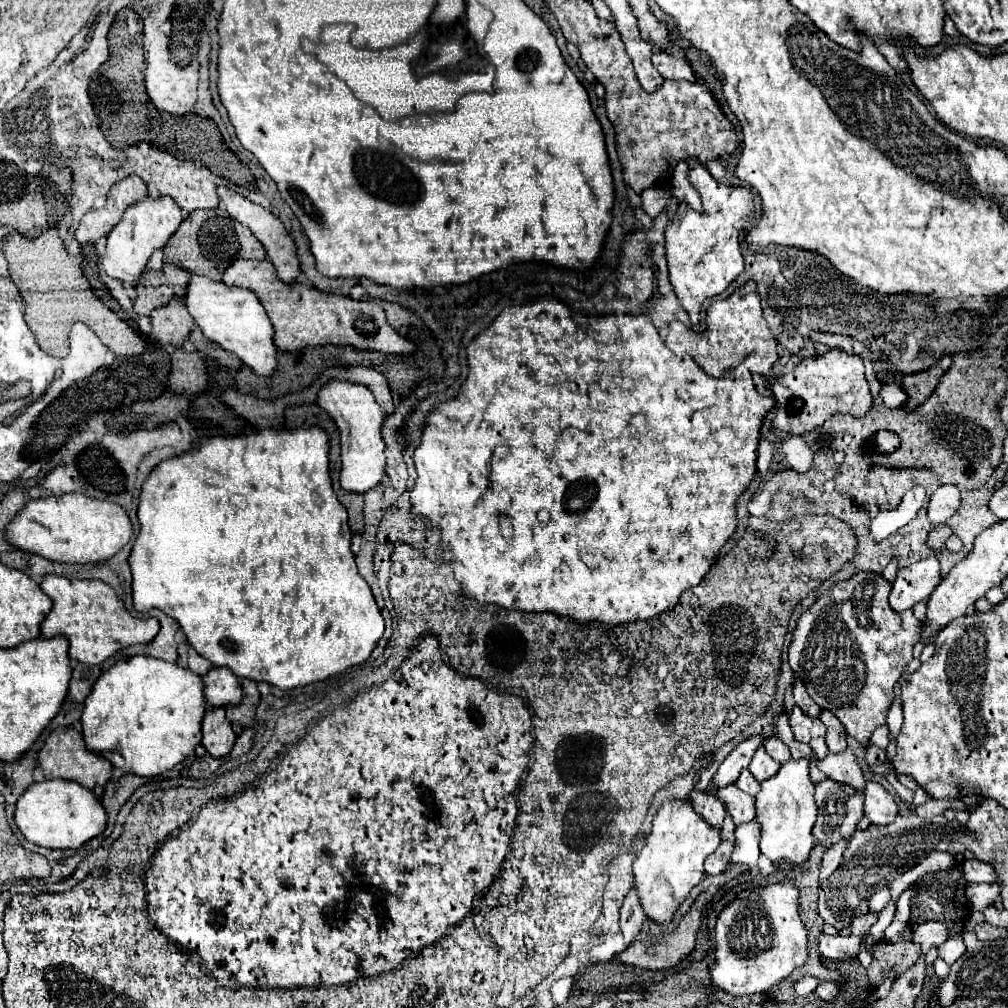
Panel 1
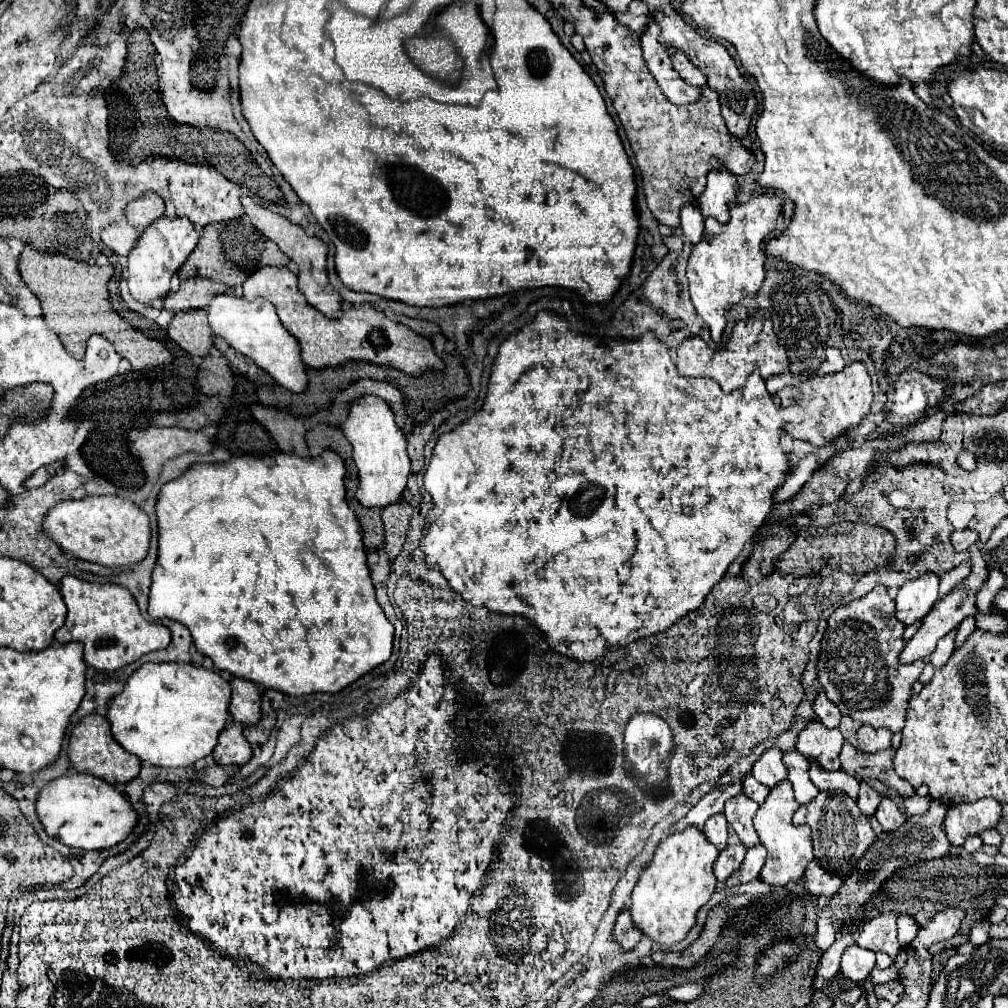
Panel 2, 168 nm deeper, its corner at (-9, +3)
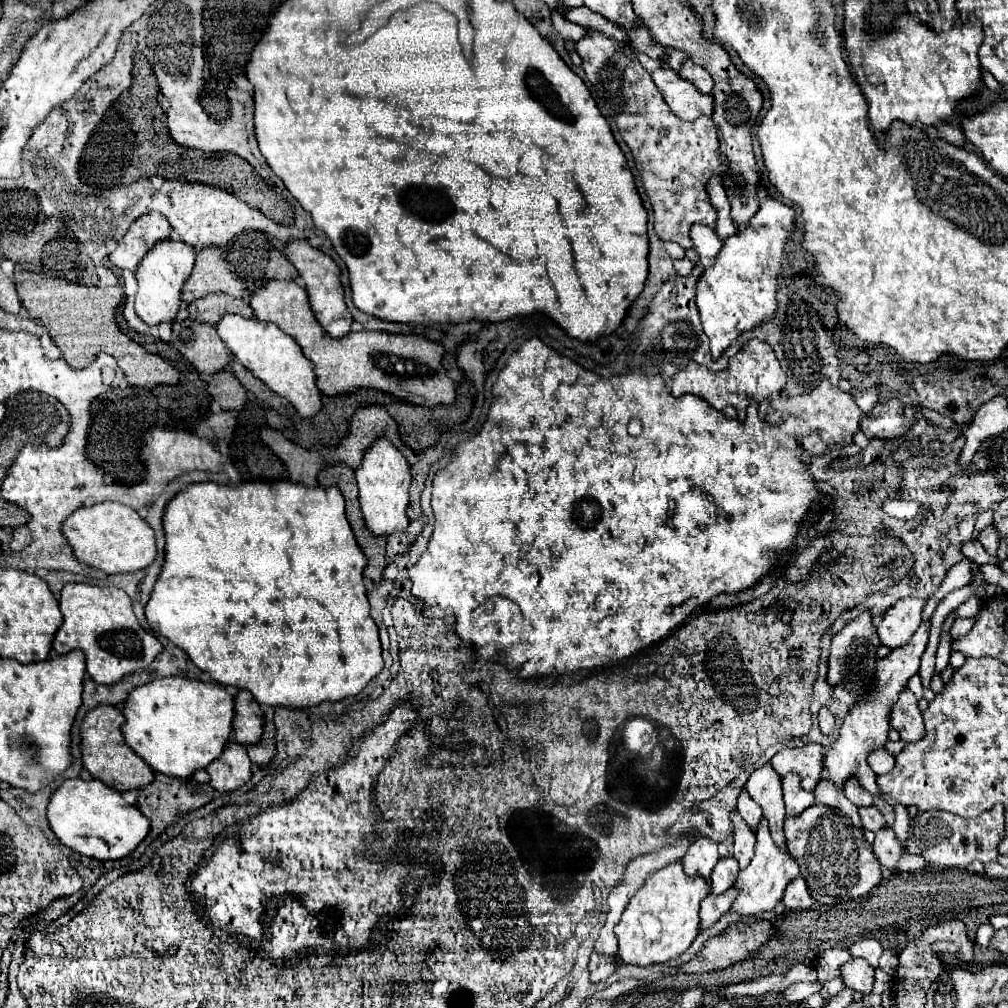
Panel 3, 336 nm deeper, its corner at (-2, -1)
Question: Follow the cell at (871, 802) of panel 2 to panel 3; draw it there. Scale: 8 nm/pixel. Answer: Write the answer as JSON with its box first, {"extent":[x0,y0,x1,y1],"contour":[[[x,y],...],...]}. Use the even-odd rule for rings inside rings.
{"extent":[858,807,886,833],"contour":[[[876,807],[858,809],[858,813],[860,813],[860,819],[862,819],[862,823],[864,823],[864,827],[866,827],[868,831],[878,833],[880,829],[884,829],[884,827],[886,827],[886,821],[884,821],[882,813],[880,813]]]}

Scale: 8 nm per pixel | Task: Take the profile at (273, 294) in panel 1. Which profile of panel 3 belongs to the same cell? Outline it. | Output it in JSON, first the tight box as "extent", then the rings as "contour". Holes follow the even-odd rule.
{"extent":[250,281,456,409],"contour":[[[268,281],[256,295],[252,295],[250,305],[260,321],[278,325],[302,345],[304,355],[314,363],[318,389],[328,397],[374,389],[430,409],[436,405],[452,405],[456,399],[456,385],[442,365],[446,349],[426,337],[360,331],[334,339],[316,321],[308,305],[308,293],[296,281]],[[396,385],[400,385],[400,389],[396,389]]]}

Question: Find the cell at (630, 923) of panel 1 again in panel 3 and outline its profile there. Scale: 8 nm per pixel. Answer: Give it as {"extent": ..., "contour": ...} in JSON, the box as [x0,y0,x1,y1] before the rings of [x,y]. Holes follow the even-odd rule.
{"extent":[588,953,618,983],"contour":[[[592,953],[588,969],[590,969],[590,981],[592,983],[604,983],[616,969],[618,957],[600,957],[598,953]]]}

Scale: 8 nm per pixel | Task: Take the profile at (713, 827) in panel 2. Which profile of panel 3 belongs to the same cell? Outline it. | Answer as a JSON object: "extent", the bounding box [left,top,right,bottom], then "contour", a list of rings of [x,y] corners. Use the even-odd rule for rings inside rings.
{"extent":[680,841,718,883],"contour":[[[694,841],[686,855],[680,859],[684,873],[688,877],[702,877],[706,883],[710,883],[710,873],[714,865],[718,863],[718,845],[712,845],[712,841]]]}

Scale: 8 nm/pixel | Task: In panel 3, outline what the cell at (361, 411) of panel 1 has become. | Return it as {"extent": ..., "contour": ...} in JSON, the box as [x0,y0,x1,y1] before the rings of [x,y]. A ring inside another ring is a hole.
{"extent":[356,439,412,535],"contour":[[[384,439],[376,441],[376,445],[372,445],[372,449],[368,449],[368,453],[364,455],[360,469],[356,471],[356,481],[358,481],[364,521],[374,535],[392,535],[408,527],[410,519],[406,515],[406,507],[410,503],[408,489],[412,475],[406,457],[394,445],[388,445],[388,441]]]}

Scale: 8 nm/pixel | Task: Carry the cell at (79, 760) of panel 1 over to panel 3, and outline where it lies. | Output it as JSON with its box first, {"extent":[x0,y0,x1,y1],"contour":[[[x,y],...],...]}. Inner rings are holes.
{"extent":[80,705,154,791],"contour":[[[100,705],[86,713],[86,717],[82,721],[82,729],[80,729],[84,767],[90,771],[90,775],[94,779],[104,781],[108,787],[112,787],[116,791],[144,789],[148,783],[154,781],[154,771],[142,757],[138,757],[126,745],[124,735],[122,735],[122,725],[124,725],[124,715],[118,707]]]}

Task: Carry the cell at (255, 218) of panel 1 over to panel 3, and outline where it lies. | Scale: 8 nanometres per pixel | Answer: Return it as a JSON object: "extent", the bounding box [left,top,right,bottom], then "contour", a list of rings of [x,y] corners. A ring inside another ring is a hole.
{"extent":[286,241,352,337],"contour":[[[292,241],[286,247],[286,255],[288,255],[288,261],[298,269],[300,277],[306,283],[306,291],[310,295],[310,305],[312,305],[312,311],[314,311],[316,319],[320,321],[320,325],[332,337],[348,335],[352,331],[352,315],[344,301],[344,289],[340,283],[340,267],[328,255],[324,255],[320,249],[314,249],[308,241]]]}

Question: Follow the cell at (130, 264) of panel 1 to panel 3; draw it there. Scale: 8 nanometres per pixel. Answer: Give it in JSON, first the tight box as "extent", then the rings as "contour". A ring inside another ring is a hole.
{"extent":[136,241,194,325],"contour":[[[164,241],[164,245],[156,245],[156,249],[150,249],[150,253],[144,255],[144,261],[140,263],[140,269],[136,271],[138,279],[138,293],[136,293],[136,313],[146,325],[160,325],[160,323],[172,323],[180,311],[182,305],[182,285],[188,281],[194,269],[194,249],[190,245],[184,245],[182,241]]]}

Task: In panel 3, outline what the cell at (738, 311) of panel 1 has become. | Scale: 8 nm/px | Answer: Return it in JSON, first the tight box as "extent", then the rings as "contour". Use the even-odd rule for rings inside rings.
{"extent":[672,339,786,421],"contour":[[[750,339],[746,347],[734,355],[728,363],[726,371],[712,373],[708,367],[692,361],[682,369],[680,373],[674,375],[672,379],[672,397],[682,397],[682,395],[696,395],[702,397],[706,403],[710,403],[714,409],[722,411],[724,407],[734,407],[738,413],[738,421],[746,419],[746,409],[748,405],[762,403],[770,399],[774,393],[780,393],[786,383],[786,373],[780,369],[780,363],[776,361],[776,355],[772,353],[772,347],[760,339]]]}

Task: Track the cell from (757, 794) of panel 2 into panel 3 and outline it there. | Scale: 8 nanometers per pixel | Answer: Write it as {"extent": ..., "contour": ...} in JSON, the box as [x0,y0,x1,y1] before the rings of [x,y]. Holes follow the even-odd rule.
{"extent":[738,789,762,833],"contour":[[[746,789],[738,797],[738,813],[750,825],[750,829],[756,833],[758,831],[758,825],[760,825],[760,819],[762,819],[762,813],[760,813],[760,805],[756,805],[748,797],[748,791]]]}

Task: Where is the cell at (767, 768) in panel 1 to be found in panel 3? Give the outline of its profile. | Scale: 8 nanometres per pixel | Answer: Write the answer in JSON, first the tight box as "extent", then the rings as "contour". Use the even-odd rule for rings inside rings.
{"extent":[746,763,786,847],"contour":[[[770,763],[764,767],[756,769],[748,783],[746,783],[748,795],[762,807],[764,819],[768,821],[768,829],[772,833],[772,839],[778,847],[784,847],[786,837],[784,837],[784,801],[782,801],[782,781],[780,775],[772,769]]]}

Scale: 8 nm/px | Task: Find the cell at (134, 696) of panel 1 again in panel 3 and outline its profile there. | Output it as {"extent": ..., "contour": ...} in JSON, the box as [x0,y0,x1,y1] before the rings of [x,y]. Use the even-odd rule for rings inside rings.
{"extent":[122,677,234,779],"contour":[[[164,677],[156,679],[148,685],[136,687],[126,705],[124,705],[126,725],[122,727],[126,743],[156,771],[178,779],[188,779],[198,769],[206,769],[212,761],[216,761],[224,747],[228,745],[234,721],[234,697],[216,683],[202,683],[184,677]]]}

